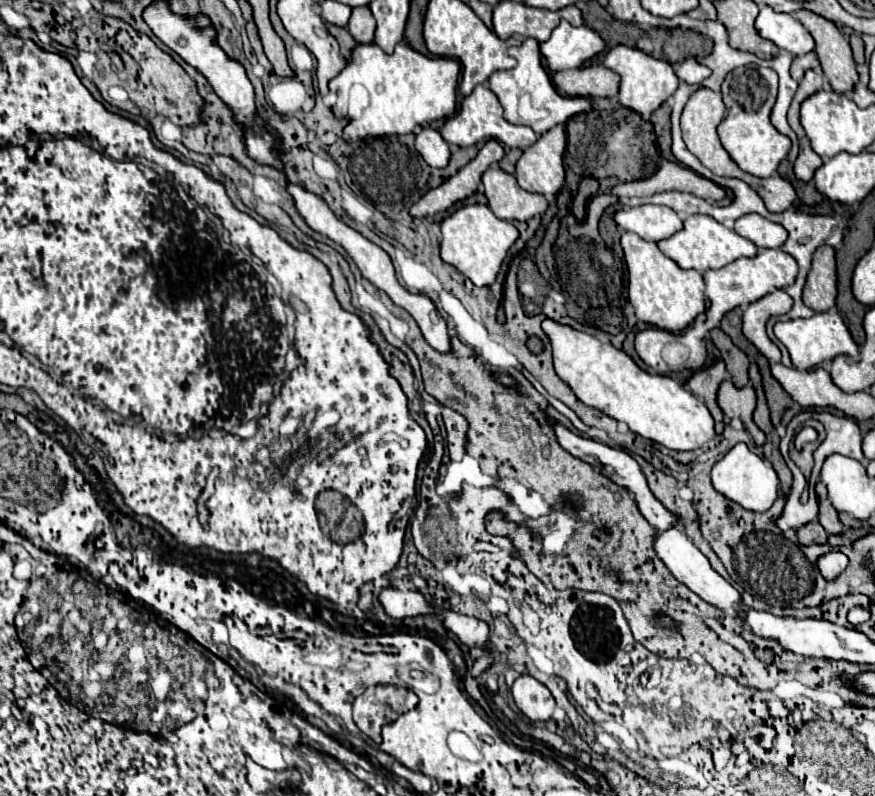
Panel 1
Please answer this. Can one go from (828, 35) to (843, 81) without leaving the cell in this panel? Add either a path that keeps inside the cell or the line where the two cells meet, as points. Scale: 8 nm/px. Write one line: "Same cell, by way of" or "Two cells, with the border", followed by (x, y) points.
Same cell, by way of (835, 58)

